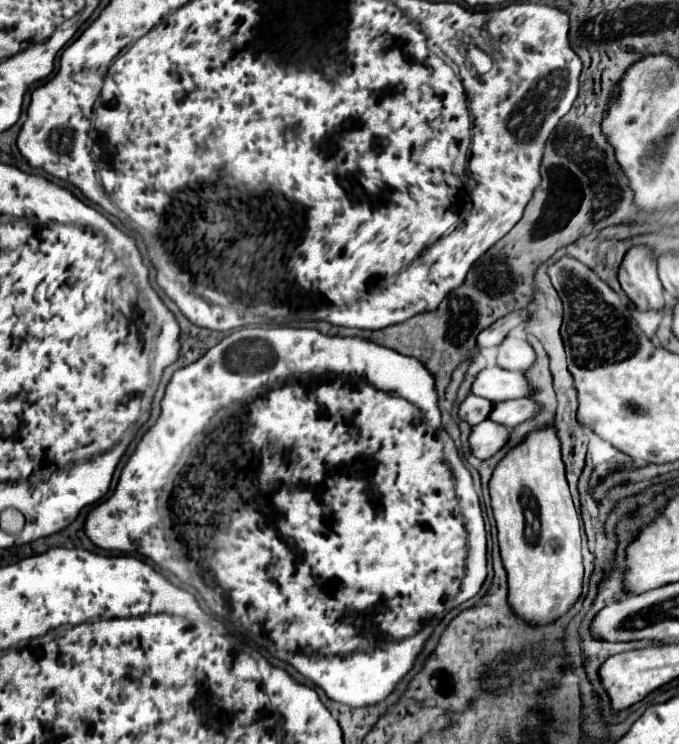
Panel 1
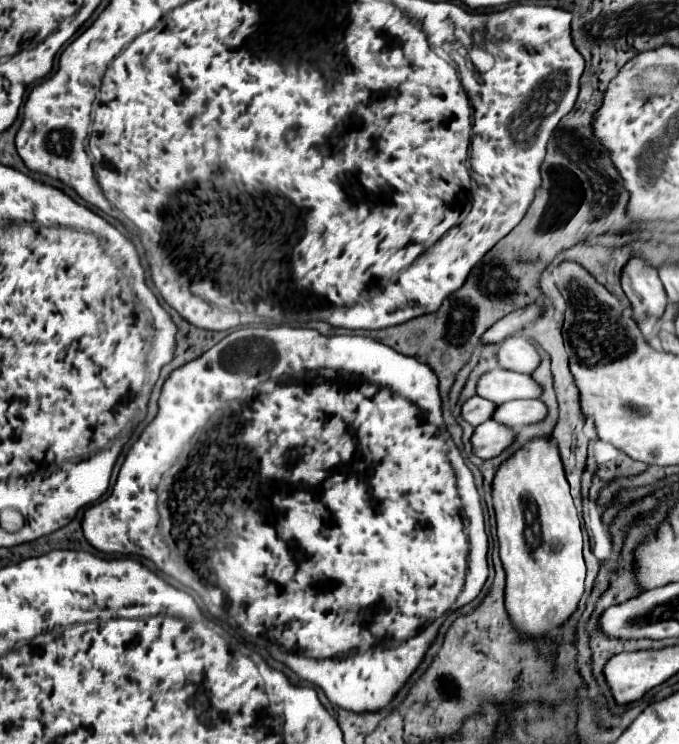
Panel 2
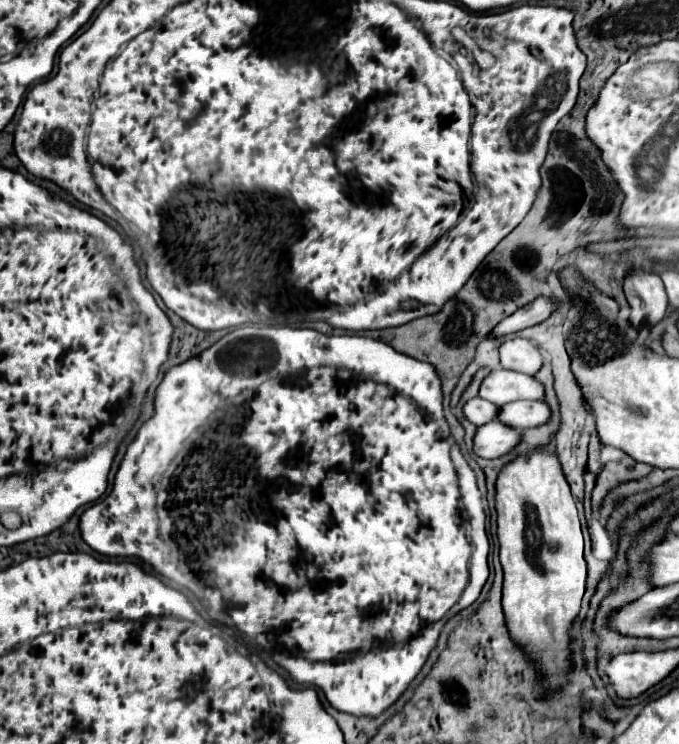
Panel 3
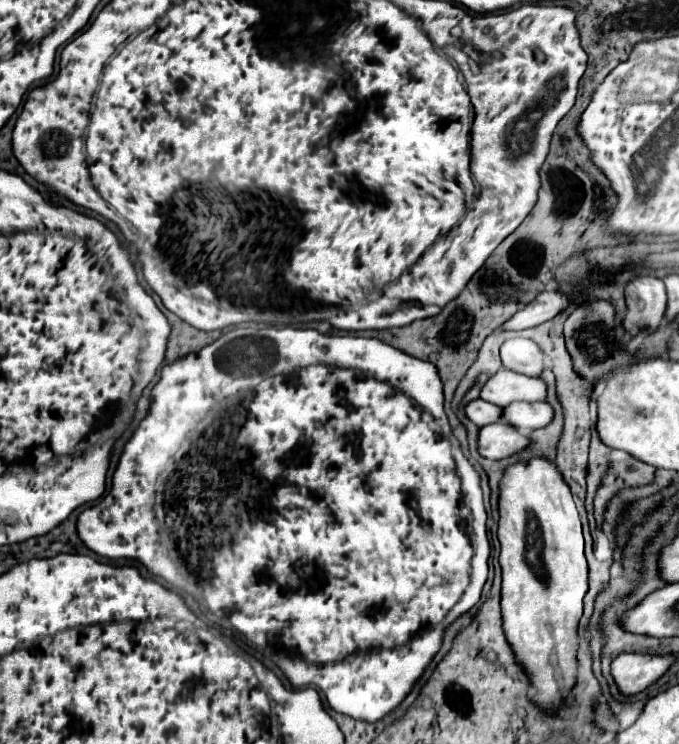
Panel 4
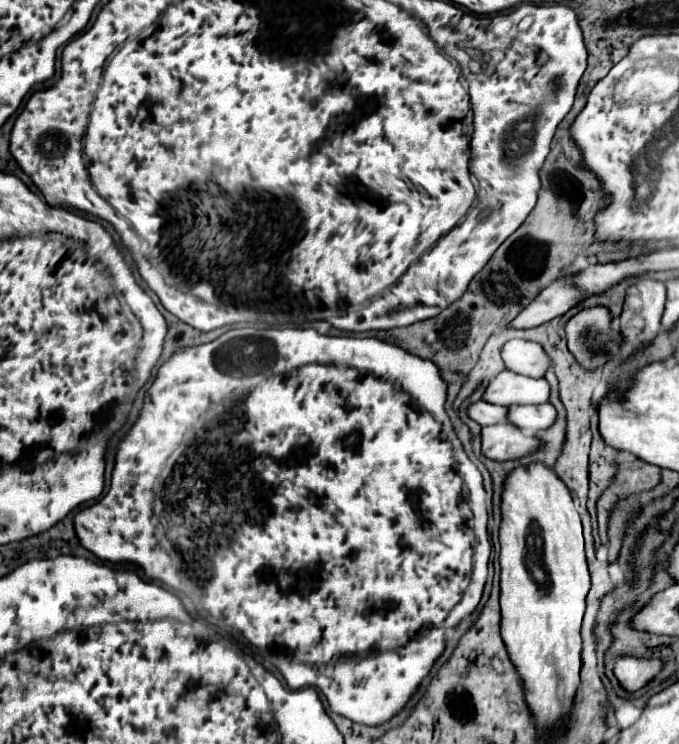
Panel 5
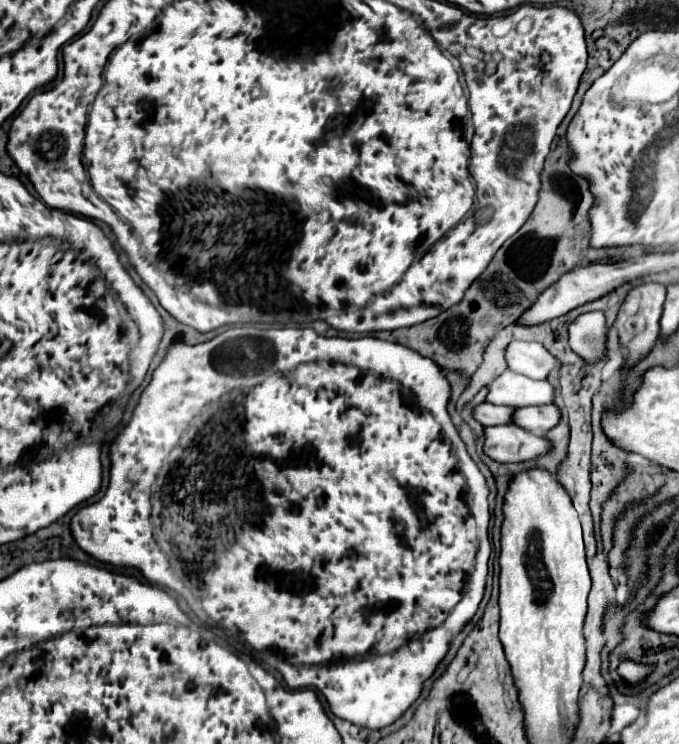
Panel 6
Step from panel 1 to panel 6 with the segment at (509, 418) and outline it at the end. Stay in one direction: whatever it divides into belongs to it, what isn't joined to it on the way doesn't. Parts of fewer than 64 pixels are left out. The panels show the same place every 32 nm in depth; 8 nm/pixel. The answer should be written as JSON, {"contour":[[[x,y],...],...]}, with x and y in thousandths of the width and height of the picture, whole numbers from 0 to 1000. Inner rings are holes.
{"contour":[[[816,543],[807,546],[775,546],[757,554],[757,570],[775,575],[784,583],[804,583],[825,567],[825,548]]]}

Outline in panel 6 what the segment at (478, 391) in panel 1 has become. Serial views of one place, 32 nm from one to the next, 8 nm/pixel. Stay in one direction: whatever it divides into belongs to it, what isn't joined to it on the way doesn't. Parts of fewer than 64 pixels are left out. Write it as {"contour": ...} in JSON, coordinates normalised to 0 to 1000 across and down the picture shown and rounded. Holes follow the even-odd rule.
{"contour":[[[745,497],[725,513],[719,540],[757,548],[816,543],[816,522],[807,511],[781,511],[769,503]]]}

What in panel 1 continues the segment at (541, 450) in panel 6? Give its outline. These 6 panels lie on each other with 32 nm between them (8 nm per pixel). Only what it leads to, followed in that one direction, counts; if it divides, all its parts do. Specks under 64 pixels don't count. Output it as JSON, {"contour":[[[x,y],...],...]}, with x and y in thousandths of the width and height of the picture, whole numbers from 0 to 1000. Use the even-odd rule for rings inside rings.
{"contour":[[[713,565],[695,575],[695,583],[692,583],[695,610],[707,618],[716,618],[716,616],[728,613],[730,608],[736,608],[745,599],[748,589],[751,589],[748,575],[742,575],[739,570],[730,570],[725,565]]]}

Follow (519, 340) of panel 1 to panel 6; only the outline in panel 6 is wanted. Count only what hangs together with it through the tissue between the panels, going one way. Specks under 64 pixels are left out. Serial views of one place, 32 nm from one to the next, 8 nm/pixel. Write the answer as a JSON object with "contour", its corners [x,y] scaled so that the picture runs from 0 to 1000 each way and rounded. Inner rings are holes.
{"contour":[[[754,460],[745,470],[745,484],[751,497],[784,511],[804,511],[810,500],[825,497],[825,484],[792,460]]]}

